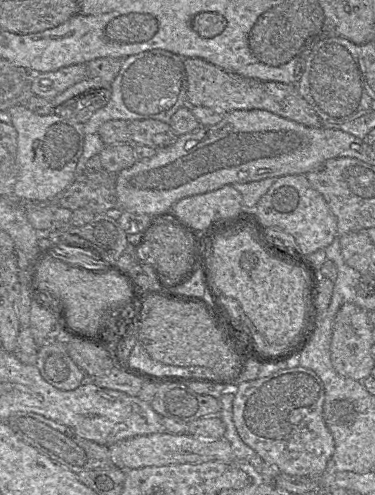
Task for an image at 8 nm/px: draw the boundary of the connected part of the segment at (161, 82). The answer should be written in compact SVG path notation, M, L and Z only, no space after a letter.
M163 49L148 50L122 59L120 71L111 83L110 100L84 124L84 148L76 166L76 177L84 174L88 160L100 155L104 149L98 130L105 122L154 119L169 124L172 115L187 105L185 59L188 57Z

